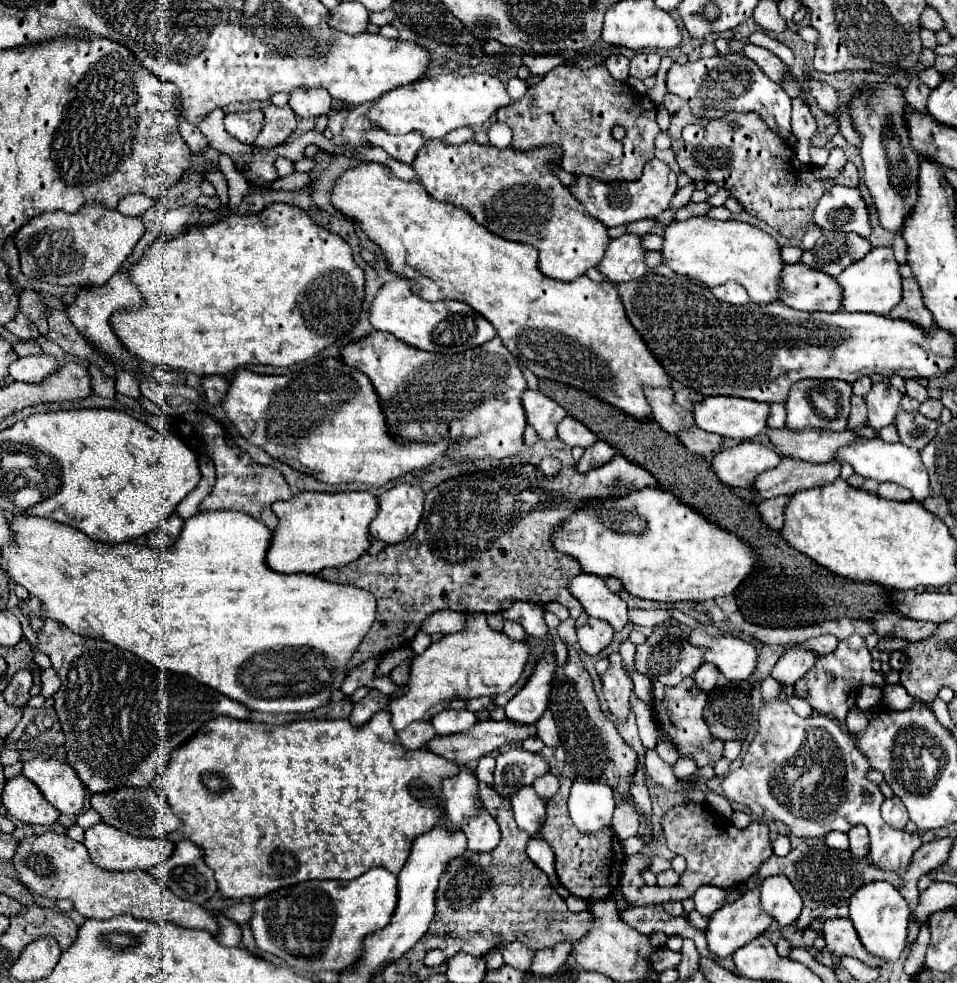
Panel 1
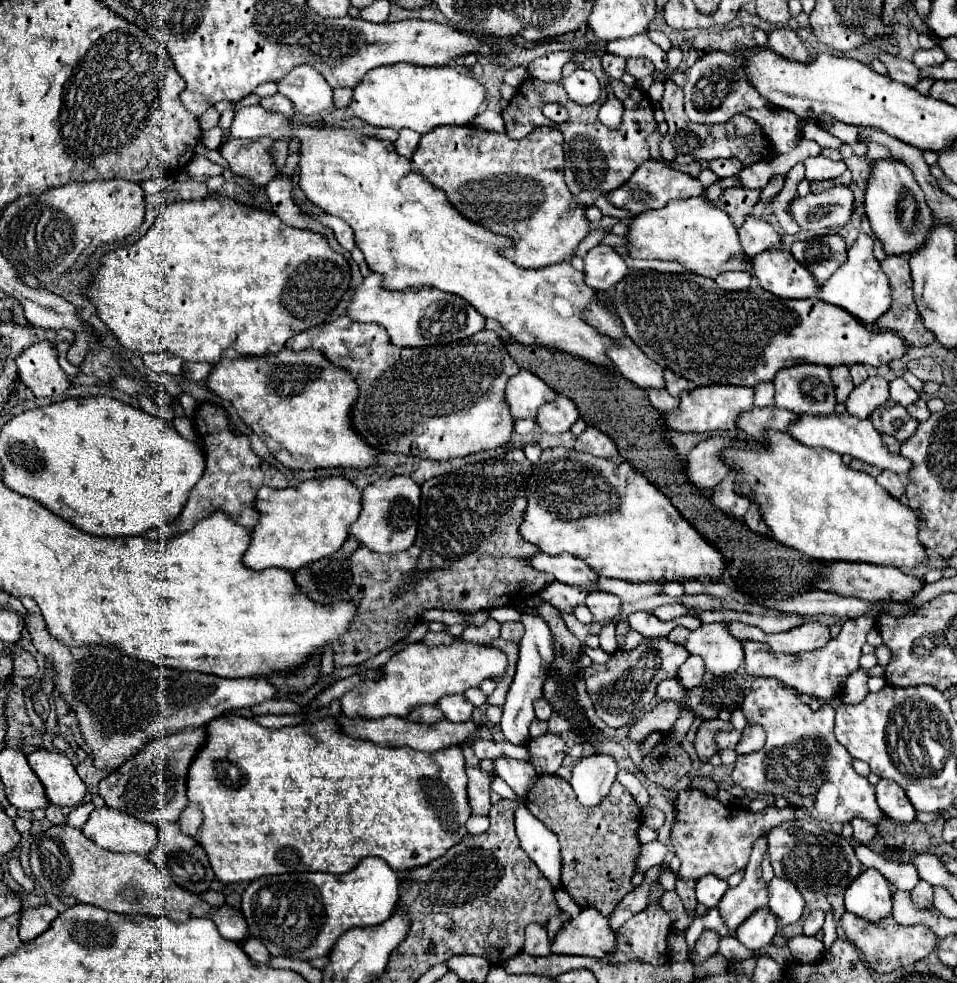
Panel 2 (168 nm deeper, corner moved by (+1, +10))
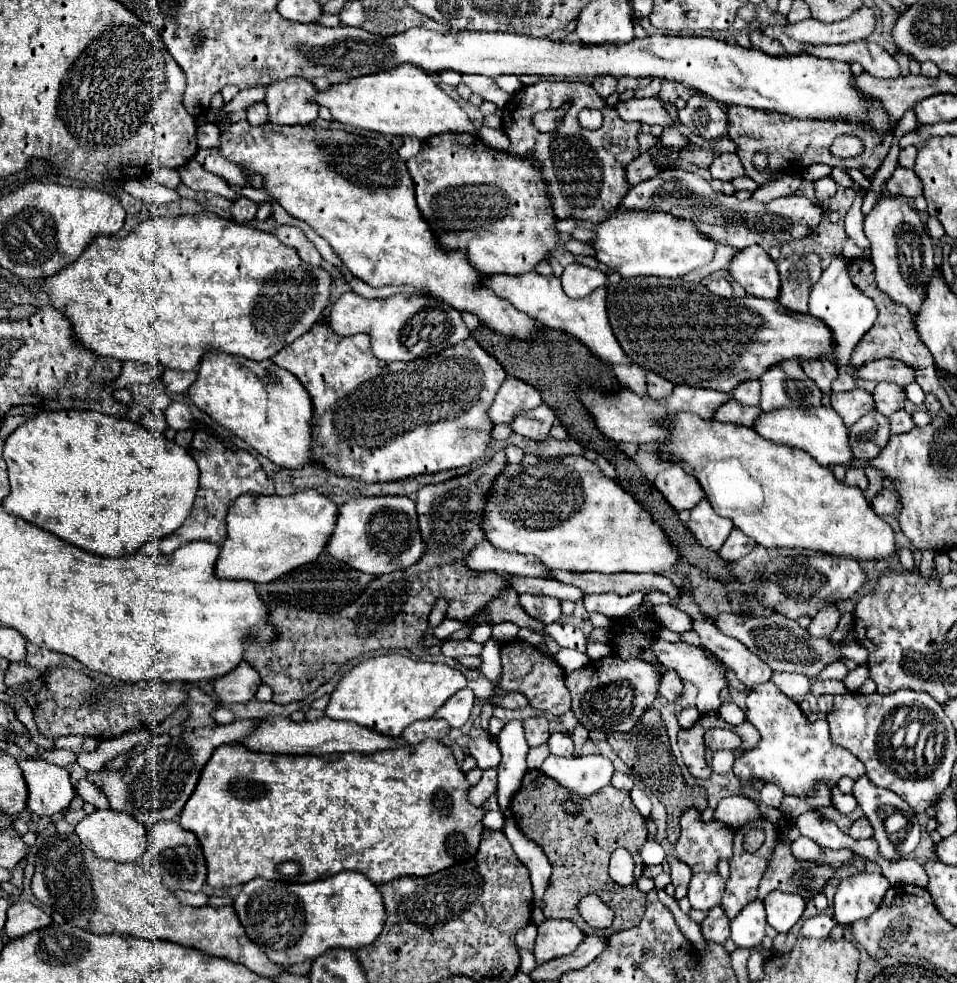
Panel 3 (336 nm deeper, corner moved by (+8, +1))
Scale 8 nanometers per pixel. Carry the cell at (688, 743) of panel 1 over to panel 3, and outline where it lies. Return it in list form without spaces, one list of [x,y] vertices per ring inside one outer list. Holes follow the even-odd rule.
[[[692,727],[688,731],[682,731],[678,735],[678,745],[684,757],[684,763],[688,767],[688,771],[698,777],[698,779],[706,779],[710,777],[712,769],[708,767],[706,759],[704,759],[704,727]]]

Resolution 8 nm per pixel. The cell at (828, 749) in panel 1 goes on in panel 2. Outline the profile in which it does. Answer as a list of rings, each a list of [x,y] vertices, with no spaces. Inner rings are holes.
[[[755,678],[741,710],[747,722],[763,724],[767,744],[759,752],[737,756],[733,766],[733,782],[737,786],[769,796],[781,794],[789,804],[805,808],[813,818],[823,822],[847,824],[853,818],[865,818],[879,824],[883,820],[875,802],[875,790],[867,778],[861,778],[853,770],[851,754],[833,736],[835,710],[829,704],[813,712],[807,704],[801,704],[799,692],[793,688],[785,688],[773,678]]]

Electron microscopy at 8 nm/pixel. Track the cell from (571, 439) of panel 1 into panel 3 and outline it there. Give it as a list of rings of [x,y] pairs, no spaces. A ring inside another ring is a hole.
[[[542,403],[538,409],[518,415],[510,427],[518,435],[524,435],[532,441],[542,441],[542,439],[550,437],[550,429],[554,427],[556,421],[558,421],[558,417],[552,413],[552,409]]]

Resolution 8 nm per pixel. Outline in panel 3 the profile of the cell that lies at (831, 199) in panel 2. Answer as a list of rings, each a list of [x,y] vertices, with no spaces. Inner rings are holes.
[[[678,169],[664,171],[658,177],[632,185],[620,207],[628,211],[664,211],[672,213],[674,217],[690,219],[702,233],[710,235],[714,241],[734,245],[740,251],[762,241],[786,243],[804,239],[824,221],[826,215],[824,205],[814,203],[804,195],[788,195],[770,203],[758,203],[752,199],[738,201],[736,197],[716,193],[702,177]]]

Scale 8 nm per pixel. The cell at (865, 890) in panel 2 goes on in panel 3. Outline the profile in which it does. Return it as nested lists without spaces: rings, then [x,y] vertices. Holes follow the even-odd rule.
[[[856,873],[838,885],[834,895],[836,921],[852,925],[870,917],[891,887],[882,873]]]

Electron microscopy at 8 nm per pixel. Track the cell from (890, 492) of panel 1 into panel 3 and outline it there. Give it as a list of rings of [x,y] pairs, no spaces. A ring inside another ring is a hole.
[[[882,489],[876,493],[876,497],[872,499],[872,509],[878,513],[878,515],[890,515],[898,509],[898,497],[894,491],[890,489]]]

